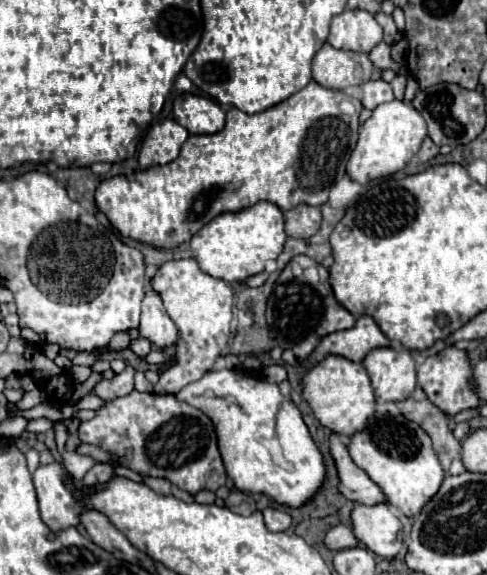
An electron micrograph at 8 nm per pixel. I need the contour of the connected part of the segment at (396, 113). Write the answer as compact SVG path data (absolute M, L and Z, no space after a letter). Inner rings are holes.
M389 101L373 109L373 115L363 123L359 131L357 147L351 153L347 163L347 175L357 183L367 183L371 179L379 179L385 175L393 175L411 161L411 157L419 151L421 141L427 137L425 119L403 101Z

